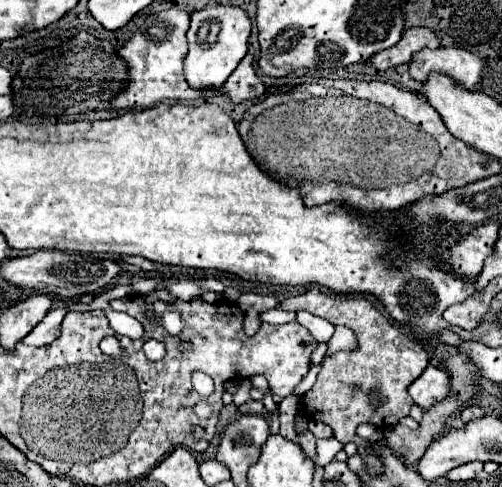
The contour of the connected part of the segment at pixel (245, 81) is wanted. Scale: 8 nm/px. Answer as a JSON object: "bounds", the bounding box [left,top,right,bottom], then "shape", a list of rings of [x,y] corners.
{"bounds":[223,53,267,103],"shape":[[[247,53],[243,57],[243,63],[239,63],[239,67],[231,73],[231,77],[223,85],[223,89],[235,103],[239,103],[243,99],[255,99],[265,93],[267,87],[257,77],[257,71],[253,67],[253,53]]]}

